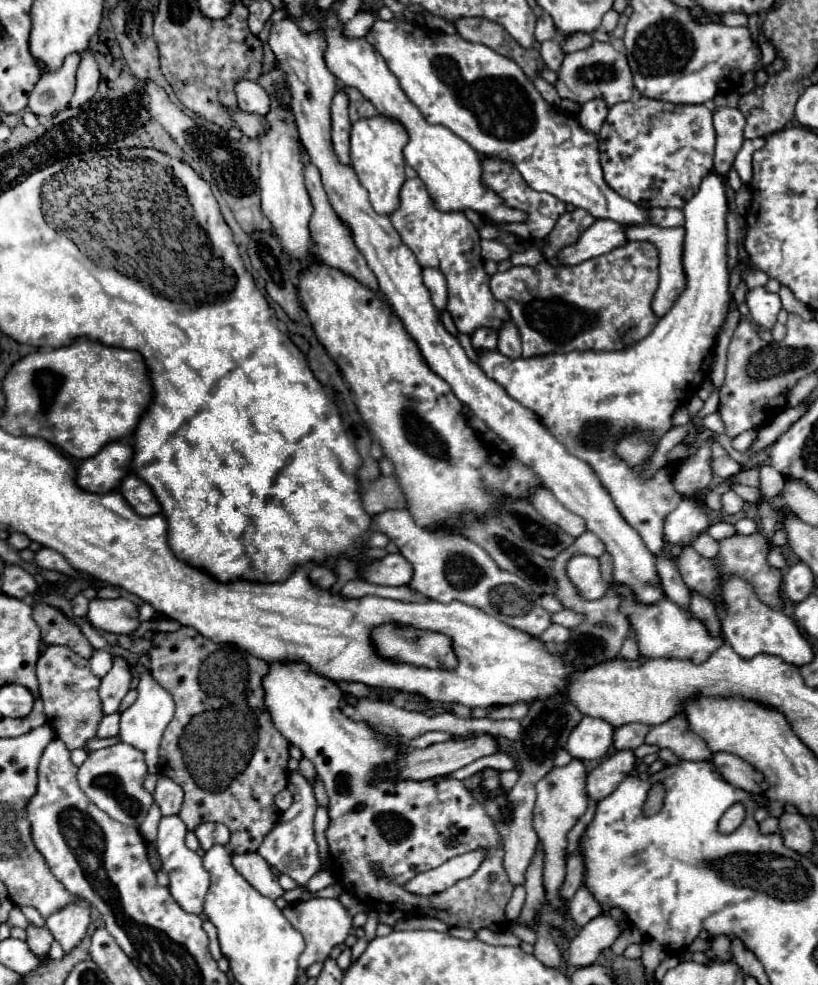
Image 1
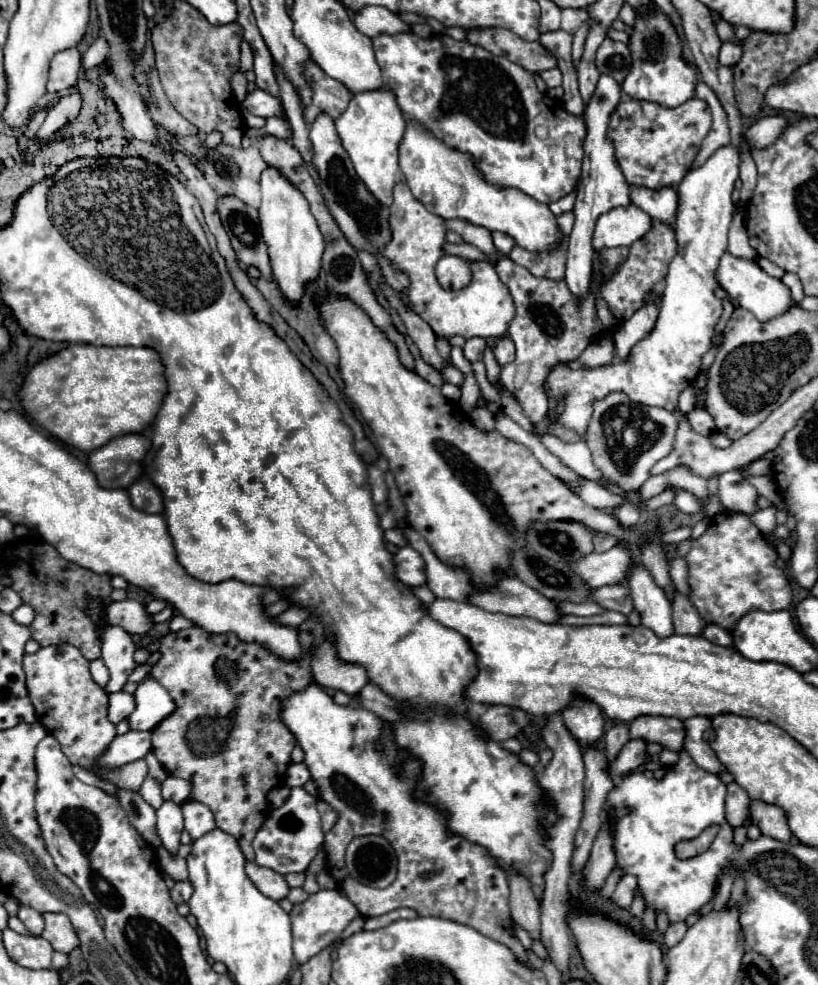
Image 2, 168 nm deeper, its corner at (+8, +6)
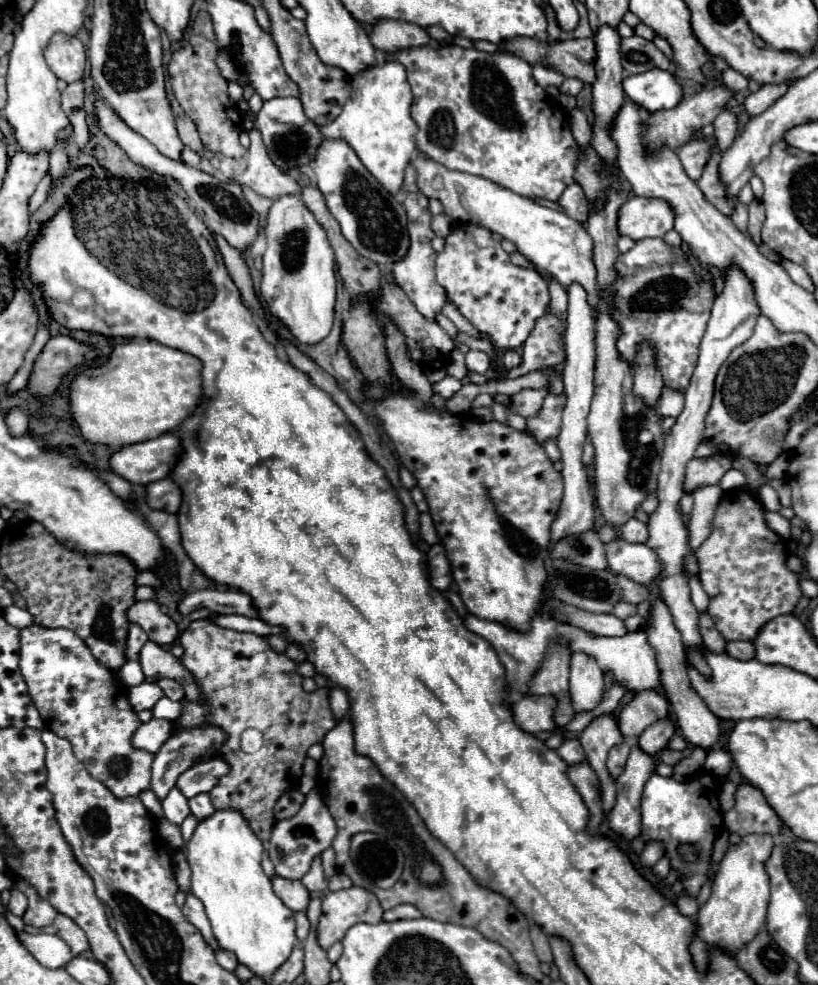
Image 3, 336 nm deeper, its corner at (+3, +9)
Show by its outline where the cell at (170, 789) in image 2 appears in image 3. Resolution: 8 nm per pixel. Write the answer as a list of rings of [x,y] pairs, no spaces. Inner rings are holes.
[[[212,757],[208,761],[196,763],[192,769],[182,773],[176,785],[190,799],[198,793],[210,791],[222,779],[222,775],[228,775],[228,773],[230,773],[230,765],[220,757]]]

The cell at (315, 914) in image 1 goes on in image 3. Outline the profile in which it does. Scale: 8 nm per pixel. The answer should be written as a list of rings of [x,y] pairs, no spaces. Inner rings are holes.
[[[350,887],[350,889],[342,889],[342,891],[334,891],[334,893],[328,891],[326,897],[322,899],[322,917],[320,917],[320,925],[318,925],[320,947],[328,949],[336,941],[342,941],[346,931],[354,923],[380,923],[382,913],[384,913],[384,909],[378,903],[378,897],[364,887]]]

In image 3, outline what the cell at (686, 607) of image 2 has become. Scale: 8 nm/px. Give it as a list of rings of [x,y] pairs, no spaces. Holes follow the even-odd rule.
[[[700,613],[700,633],[708,651],[726,651],[726,639],[716,631],[710,615]]]

